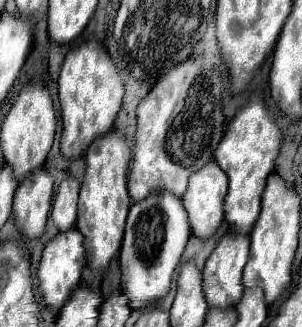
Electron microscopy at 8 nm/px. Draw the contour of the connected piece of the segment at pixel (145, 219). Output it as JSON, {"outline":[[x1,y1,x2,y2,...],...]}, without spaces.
{"outline":[[156,191,146,199,132,203,126,219,124,241,120,247,122,291,128,301,158,301,166,297,170,291,172,273,182,257,188,237,190,225,182,207,182,199,168,191]]}

